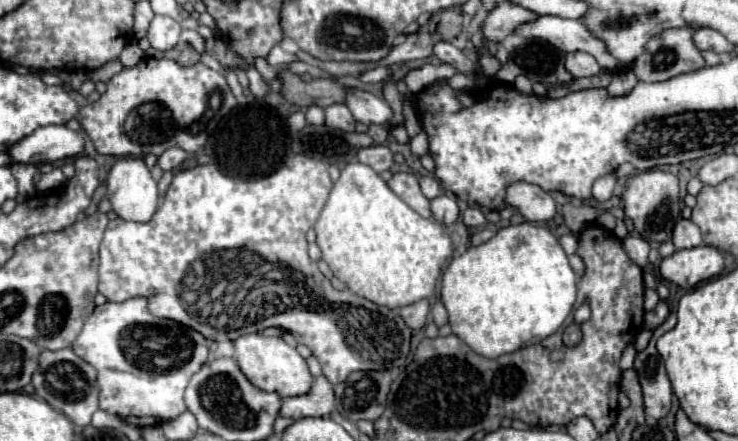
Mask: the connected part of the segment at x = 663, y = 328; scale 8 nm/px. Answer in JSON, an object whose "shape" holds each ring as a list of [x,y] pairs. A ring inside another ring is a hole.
{"shape":[[[670,312],[668,318],[654,330],[654,336],[648,348],[636,354],[636,362],[634,362],[634,368],[638,372],[642,392],[644,392],[646,416],[654,420],[662,420],[664,416],[668,416],[672,408],[672,384],[668,380],[664,362],[656,350],[656,340],[668,330],[672,330],[674,326],[676,326],[676,316]]]}

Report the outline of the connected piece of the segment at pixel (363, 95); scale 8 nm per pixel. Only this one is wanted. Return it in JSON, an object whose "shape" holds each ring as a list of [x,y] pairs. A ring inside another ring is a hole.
{"shape":[[[350,88],[348,98],[346,98],[346,106],[354,114],[356,122],[362,122],[366,126],[376,124],[376,126],[382,126],[388,130],[392,128],[392,108],[386,104],[386,100],[376,98],[370,92]]]}

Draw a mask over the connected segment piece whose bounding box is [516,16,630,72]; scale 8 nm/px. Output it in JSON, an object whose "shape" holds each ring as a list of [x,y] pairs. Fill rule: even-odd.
{"shape":[[[540,16],[536,22],[520,26],[516,30],[516,34],[526,36],[526,38],[542,38],[562,52],[594,54],[598,64],[610,72],[616,72],[616,70],[630,66],[630,64],[618,62],[606,50],[606,44],[600,38],[594,38],[594,34],[590,34],[590,30],[586,30],[586,24],[582,20],[566,20],[566,18],[558,18],[558,16]]]}

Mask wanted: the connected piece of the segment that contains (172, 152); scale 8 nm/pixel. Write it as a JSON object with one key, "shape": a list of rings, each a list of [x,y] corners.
{"shape":[[[170,148],[170,150],[166,150],[160,158],[158,158],[158,166],[162,168],[162,170],[172,170],[172,168],[176,168],[176,166],[180,166],[184,160],[188,160],[188,158],[194,158],[196,154],[190,154],[190,152],[186,152],[186,150],[182,150],[182,148]]]}

